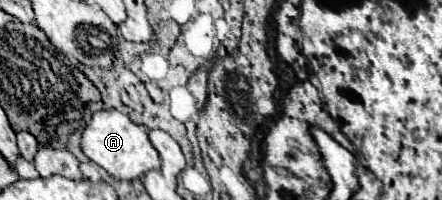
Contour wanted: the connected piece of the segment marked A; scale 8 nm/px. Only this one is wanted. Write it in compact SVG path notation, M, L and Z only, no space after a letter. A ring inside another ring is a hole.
M117 109L97 111L93 115L91 123L83 129L81 147L83 147L83 153L91 161L101 165L109 175L123 179L123 181L133 181L137 177L143 177L147 171L161 167L161 157L149 141L147 127L133 123L125 113Z

